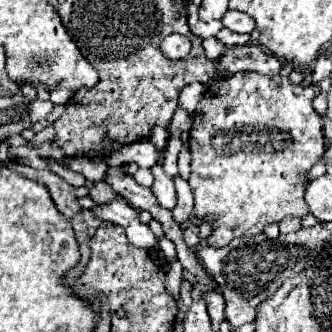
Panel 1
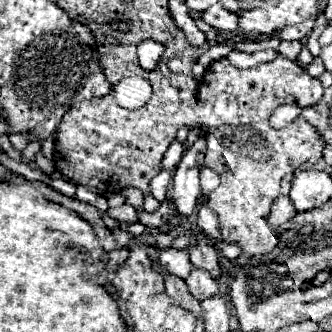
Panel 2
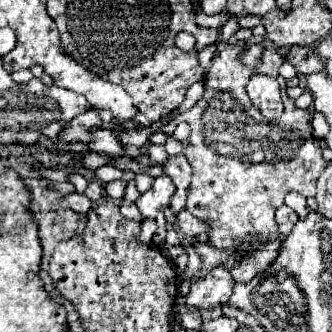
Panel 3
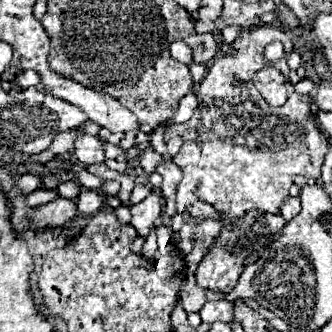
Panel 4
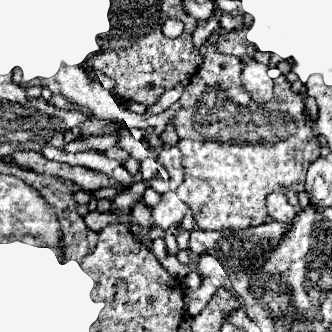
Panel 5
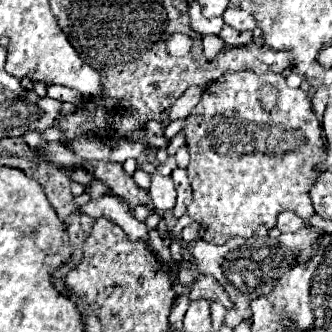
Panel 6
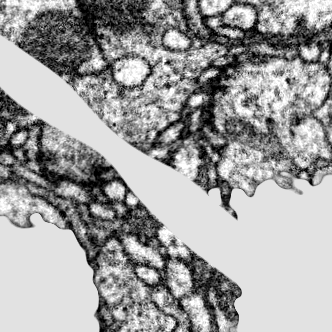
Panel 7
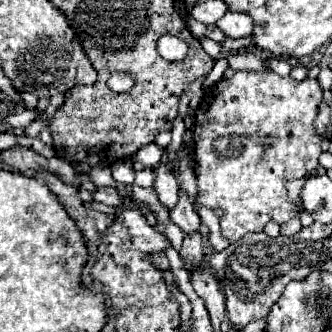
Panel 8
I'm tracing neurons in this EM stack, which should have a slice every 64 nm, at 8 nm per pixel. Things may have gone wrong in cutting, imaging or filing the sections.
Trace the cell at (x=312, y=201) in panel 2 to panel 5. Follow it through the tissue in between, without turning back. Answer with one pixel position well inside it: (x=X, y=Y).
(x=325, y=179)

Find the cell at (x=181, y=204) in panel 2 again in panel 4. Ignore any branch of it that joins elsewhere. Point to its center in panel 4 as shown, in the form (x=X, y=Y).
(x=143, y=215)

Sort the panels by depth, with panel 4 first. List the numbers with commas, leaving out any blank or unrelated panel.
4, 3, 5, 6, 1, 8, 7, 2

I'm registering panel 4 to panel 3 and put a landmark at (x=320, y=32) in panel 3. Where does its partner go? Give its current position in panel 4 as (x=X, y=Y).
(x=325, y=20)

